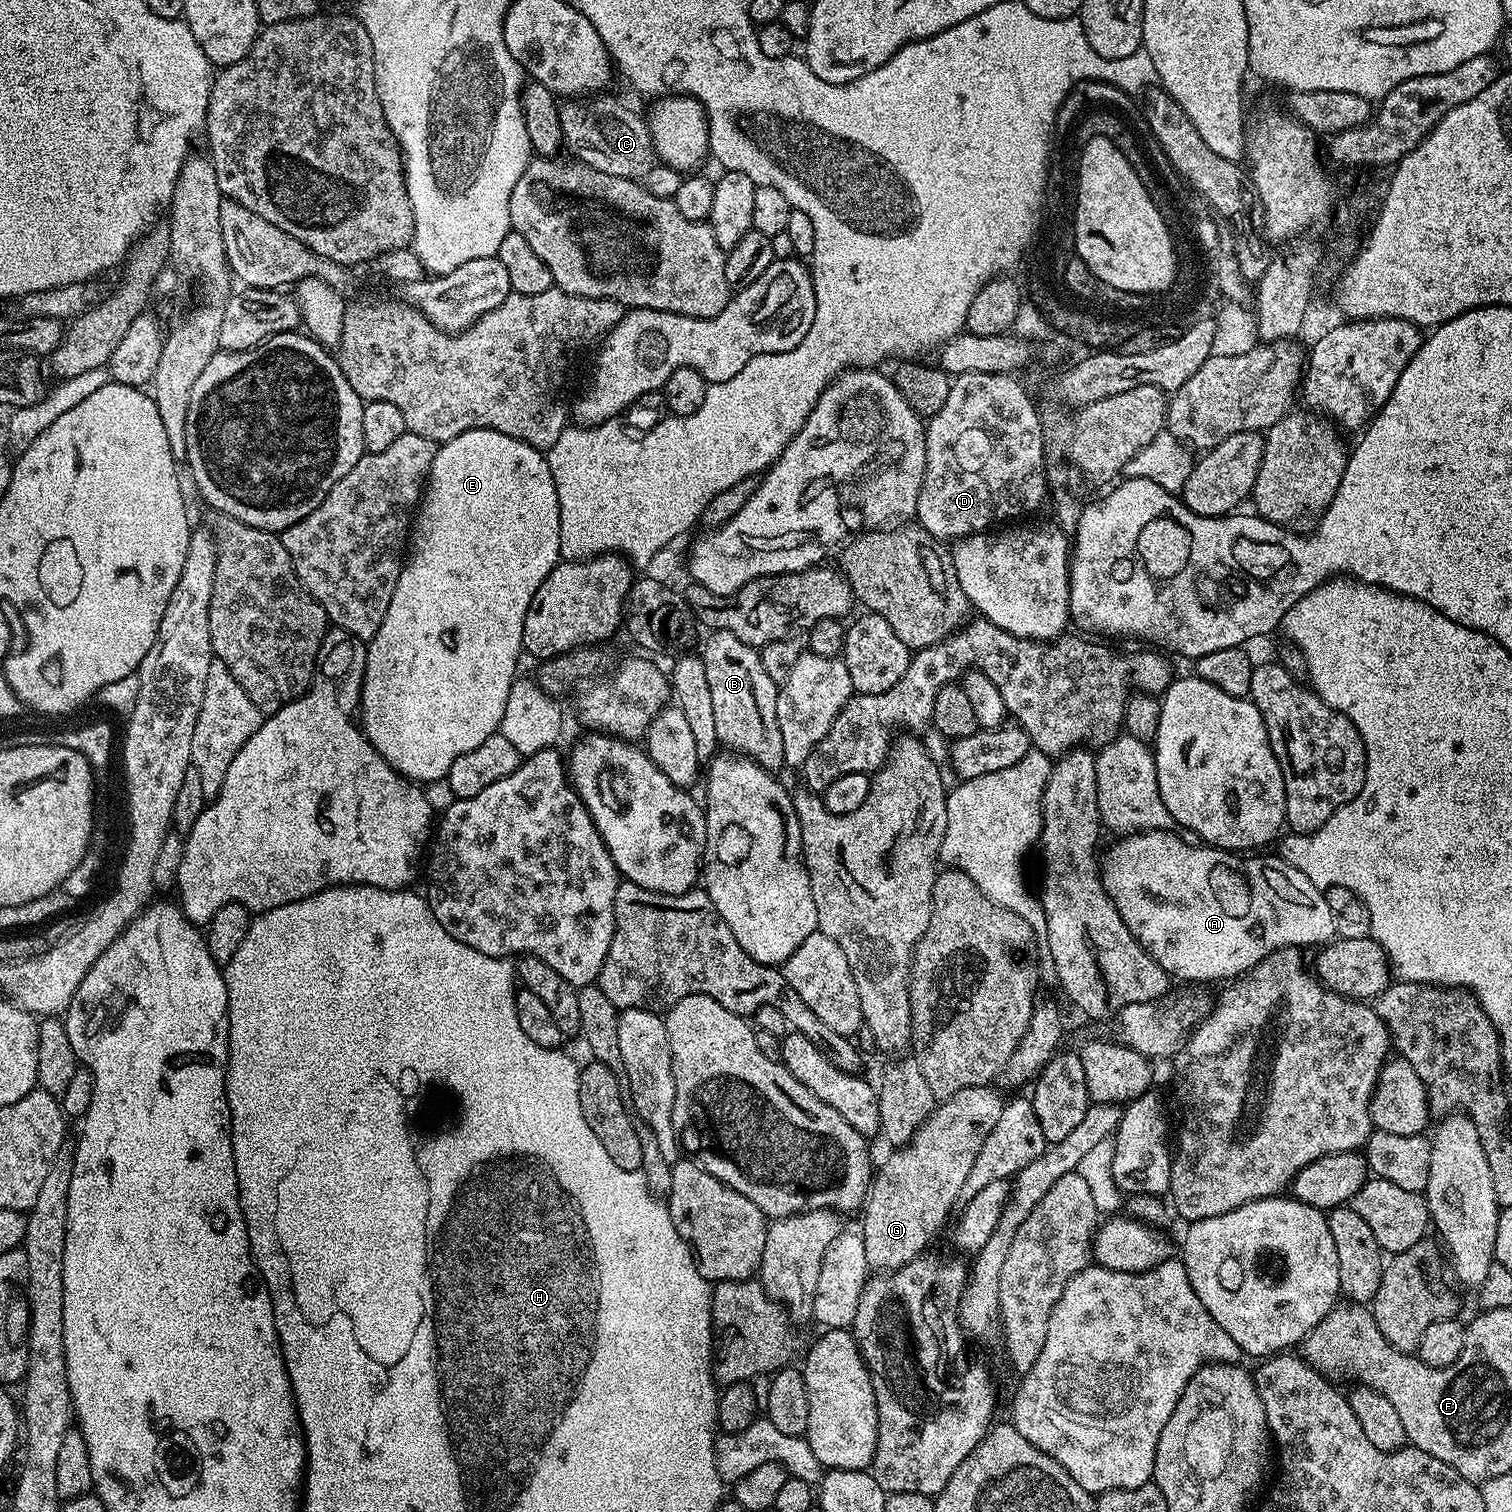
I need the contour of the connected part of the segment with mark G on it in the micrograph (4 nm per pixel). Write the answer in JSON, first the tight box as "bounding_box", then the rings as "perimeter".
{"bounding_box":[860,1086,1006,1272],"perimeter":[[[992,1086],[967,1088],[941,1099],[910,1143],[893,1149],[886,1162],[877,1167],[860,1226],[869,1269],[889,1272],[908,1265],[929,1249],[928,1243],[939,1234],[940,1227],[949,1223],[962,1186],[966,1186],[966,1177],[974,1167],[974,1158],[982,1150],[982,1142],[990,1138],[990,1130],[1002,1118],[1006,1100],[994,1089]]]}

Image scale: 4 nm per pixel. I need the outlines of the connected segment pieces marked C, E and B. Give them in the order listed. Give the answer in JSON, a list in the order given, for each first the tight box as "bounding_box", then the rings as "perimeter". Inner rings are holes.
[{"bounding_box":[559,94,658,182],"perimeter":[[[592,94],[587,98],[568,98],[559,105],[561,132],[564,135],[563,147],[572,152],[577,161],[594,170],[602,170],[602,174],[614,174],[618,178],[626,178],[637,182],[643,181],[646,174],[658,162],[656,147],[652,141],[652,130],[647,119],[644,120],[632,108],[627,108],[620,100],[608,94]]]},{"bounding_box":[358,428,561,782],"perimeter":[[[479,428],[458,434],[458,438],[445,440],[437,447],[436,457],[428,472],[426,487],[410,528],[410,555],[400,570],[400,577],[394,586],[394,598],[390,598],[390,607],[386,610],[386,618],[382,618],[382,626],[378,626],[378,630],[366,644],[368,653],[358,709],[359,715],[364,715],[362,731],[374,750],[378,750],[380,757],[394,771],[413,782],[443,780],[447,777],[450,766],[454,766],[454,758],[475,750],[482,746],[482,742],[486,742],[486,738],[499,733],[512,683],[518,679],[516,663],[522,657],[524,647],[526,610],[530,610],[530,602],[534,594],[538,594],[538,586],[546,582],[550,570],[554,570],[561,560],[558,490],[550,474],[547,455],[541,449],[518,438],[510,438],[510,434],[502,434],[493,428]]]},{"bounding_box":[702,630,783,769],"perimeter":[[[712,630],[707,635],[708,641],[704,644],[702,655],[721,745],[733,753],[747,756],[763,768],[783,769],[782,730],[778,730],[776,709],[778,686],[762,667],[759,651],[742,642],[742,638],[730,634],[730,630]]]}]

